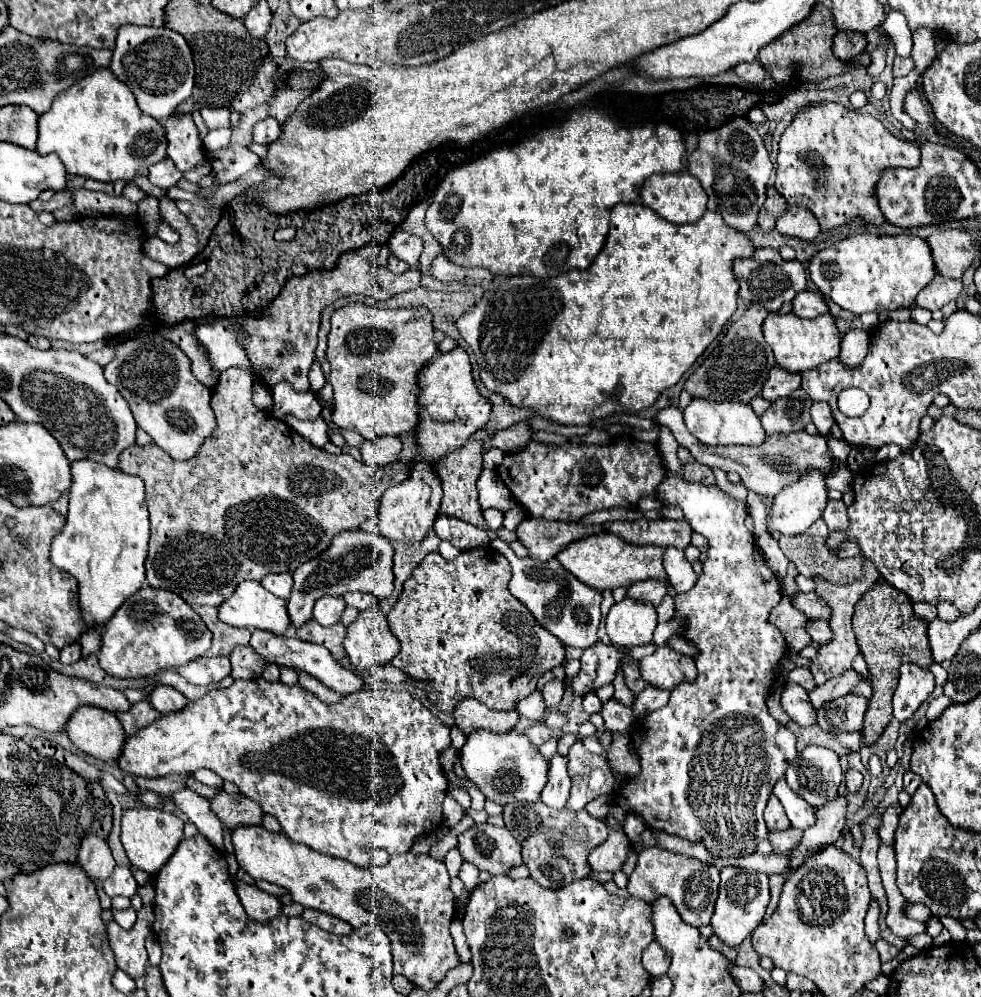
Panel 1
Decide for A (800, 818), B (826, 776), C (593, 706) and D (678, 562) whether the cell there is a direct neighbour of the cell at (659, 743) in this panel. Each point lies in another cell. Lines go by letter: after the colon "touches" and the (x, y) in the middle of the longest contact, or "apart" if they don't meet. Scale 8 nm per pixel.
A: touches (775, 783)
B: touches (789, 765)
C: apart
D: touches (690, 589)

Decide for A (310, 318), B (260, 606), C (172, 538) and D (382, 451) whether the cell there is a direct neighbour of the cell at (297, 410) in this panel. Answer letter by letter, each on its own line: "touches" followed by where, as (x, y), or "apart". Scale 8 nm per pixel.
A: touches (291, 387)
B: apart
C: touches (276, 417)
D: apart

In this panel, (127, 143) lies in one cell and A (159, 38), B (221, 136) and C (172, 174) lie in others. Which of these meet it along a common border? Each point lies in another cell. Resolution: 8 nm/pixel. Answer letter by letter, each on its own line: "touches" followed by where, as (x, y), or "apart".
A: touches (133, 95)
B: apart
C: touches (154, 163)

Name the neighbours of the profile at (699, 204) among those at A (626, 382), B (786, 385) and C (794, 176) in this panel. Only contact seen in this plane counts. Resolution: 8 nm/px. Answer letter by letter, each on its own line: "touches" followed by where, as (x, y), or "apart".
A: touches (667, 219)
B: apart
C: apart

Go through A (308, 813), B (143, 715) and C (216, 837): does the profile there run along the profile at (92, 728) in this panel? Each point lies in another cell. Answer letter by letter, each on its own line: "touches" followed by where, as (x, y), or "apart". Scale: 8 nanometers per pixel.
A: touches (122, 750)
B: touches (121, 724)
C: apart

